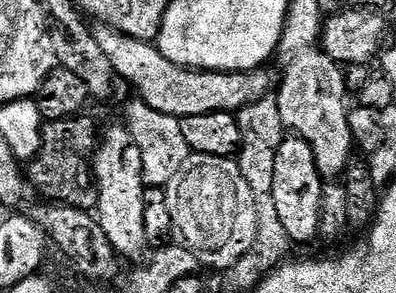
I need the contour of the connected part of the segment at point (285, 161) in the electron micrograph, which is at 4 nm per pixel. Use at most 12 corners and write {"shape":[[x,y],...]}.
{"shape":[[285,136],[274,207],[292,242],[317,240],[324,184],[310,143]]}

